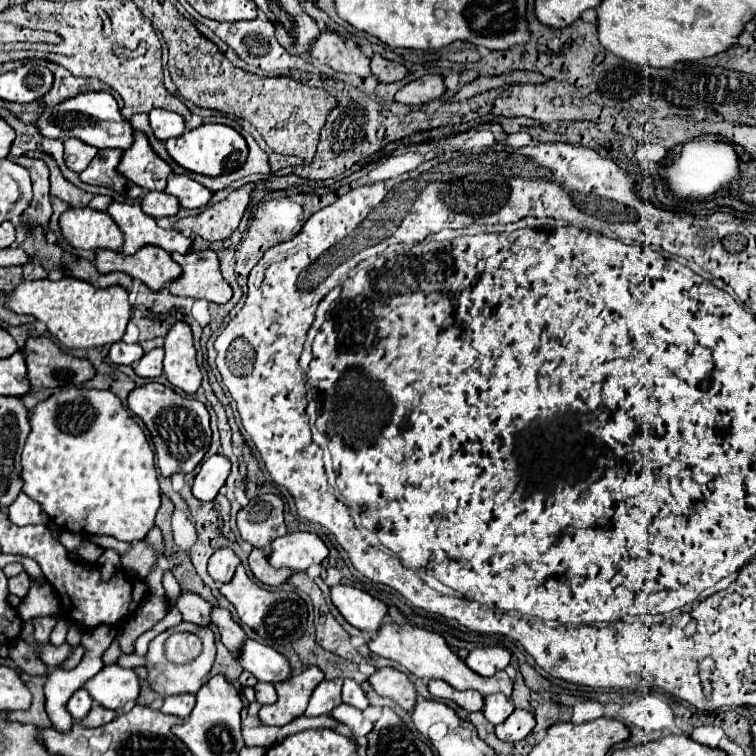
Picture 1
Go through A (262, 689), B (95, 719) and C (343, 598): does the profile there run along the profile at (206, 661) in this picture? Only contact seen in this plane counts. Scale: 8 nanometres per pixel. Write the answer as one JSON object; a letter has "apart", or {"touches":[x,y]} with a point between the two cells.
{"A":"apart","B":"apart","C":"apart"}

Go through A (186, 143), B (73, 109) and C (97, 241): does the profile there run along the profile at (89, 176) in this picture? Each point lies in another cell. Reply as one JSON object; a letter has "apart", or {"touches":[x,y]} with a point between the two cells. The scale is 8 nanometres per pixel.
{"A":"apart","B":{"touches":[111,148]},"C":"apart"}

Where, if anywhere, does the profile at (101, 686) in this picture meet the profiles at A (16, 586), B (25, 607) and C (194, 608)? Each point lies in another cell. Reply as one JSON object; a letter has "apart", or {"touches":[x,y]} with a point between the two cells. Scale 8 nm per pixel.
{"A":"apart","B":"apart","C":"apart"}

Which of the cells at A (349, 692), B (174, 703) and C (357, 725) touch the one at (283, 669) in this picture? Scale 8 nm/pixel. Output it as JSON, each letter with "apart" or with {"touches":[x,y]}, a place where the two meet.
{"A":"apart","B":"apart","C":"apart"}

